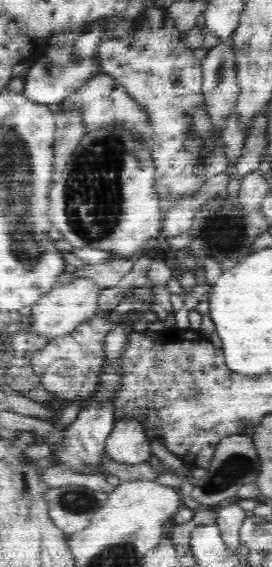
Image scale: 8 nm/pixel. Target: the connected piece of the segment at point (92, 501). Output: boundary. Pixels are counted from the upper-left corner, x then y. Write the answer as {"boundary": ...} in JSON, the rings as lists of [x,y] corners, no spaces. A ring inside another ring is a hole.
{"boundary":[[[65,485],[46,490],[49,516],[68,537],[90,525],[91,517],[106,503],[108,495],[86,486]]]}

